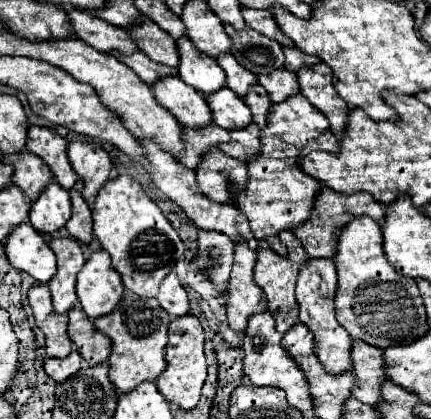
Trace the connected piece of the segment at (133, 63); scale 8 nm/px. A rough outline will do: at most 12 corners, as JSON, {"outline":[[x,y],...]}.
{"outline":[[135,52],[119,58],[145,84],[153,86],[155,80],[177,76],[177,68],[161,66]]}

